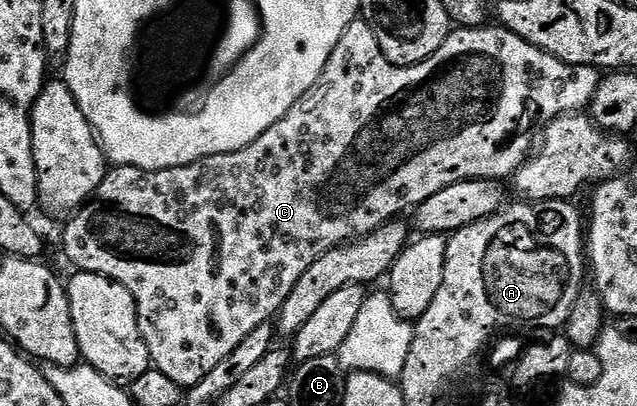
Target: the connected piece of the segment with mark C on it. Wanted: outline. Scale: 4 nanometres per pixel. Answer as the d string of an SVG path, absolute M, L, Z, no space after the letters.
M358 17L354 19L351 25L347 25L343 37L339 37L339 45L335 45L335 49L331 53L331 57L327 61L327 65L323 69L319 81L315 81L315 85L311 85L311 89L307 89L307 93L303 93L303 97L299 97L299 101L295 101L295 105L291 105L291 109L287 109L287 113L284 117L279 121L275 121L275 125L271 125L271 129L267 129L267 133L263 133L251 145L247 145L235 153L223 153L222 155L216 155L215 157L203 157L191 165L183 165L182 167L176 167L175 169L163 169L162 171L144 171L138 167L114 166L112 170L106 174L104 181L99 185L99 189L93 194L92 199L66 222L70 223L65 227L65 255L74 263L74 268L76 268L77 271L99 273L103 277L113 279L116 283L123 285L129 290L131 297L135 297L139 333L143 337L143 341L149 350L150 364L152 364L159 373L164 373L167 377L171 377L171 381L175 381L175 385L179 385L183 389L188 389L194 387L199 381L203 381L203 377L207 377L207 373L211 373L211 369L215 369L215 365L219 365L219 361L223 361L223 357L231 357L231 353L235 353L235 349L239 349L239 345L243 345L243 341L254 329L259 329L259 325L270 322L270 320L276 316L277 312L281 310L287 293L291 293L291 289L295 289L295 281L299 281L299 277L303 277L303 273L307 273L307 269L311 269L311 265L315 265L315 261L319 261L319 257L323 257L331 249L344 247L346 243L361 239L364 235L370 235L372 231L379 229L384 223L394 222L398 217L404 216L401 214L403 214L408 207L409 210L415 209L423 201L427 201L427 197L435 197L435 193L439 193L451 185L462 183L468 179L505 181L516 175L518 169L525 164L526 159L530 158L535 144L542 138L543 128L561 115L572 115L574 113L584 112L586 108L588 108L591 100L593 100L593 94L595 93L597 84L601 82L602 78L602 72L598 70L598 68L588 67L587 65L571 65L567 61L559 61L559 57L555 57L551 53L547 53L543 49L539 49L535 45L523 41L523 37L511 33L507 28L500 25L457 27L456 29L450 30L447 41L443 41L443 45L439 45L437 52L431 57L427 57L427 61L416 63L410 67L394 67L391 61L387 61L383 49L379 49L379 41L375 41L375 33L371 29L371 25L367 25L365 19Z

